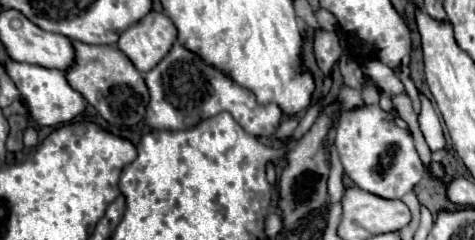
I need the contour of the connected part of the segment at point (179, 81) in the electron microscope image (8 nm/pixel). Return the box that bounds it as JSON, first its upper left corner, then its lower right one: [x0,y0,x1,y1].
[144,42,282,136]

